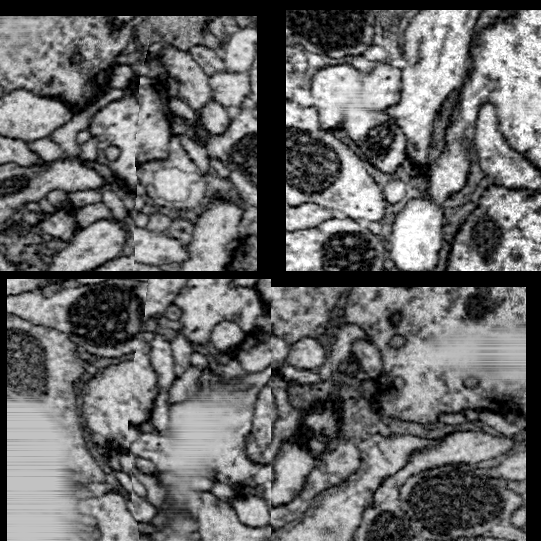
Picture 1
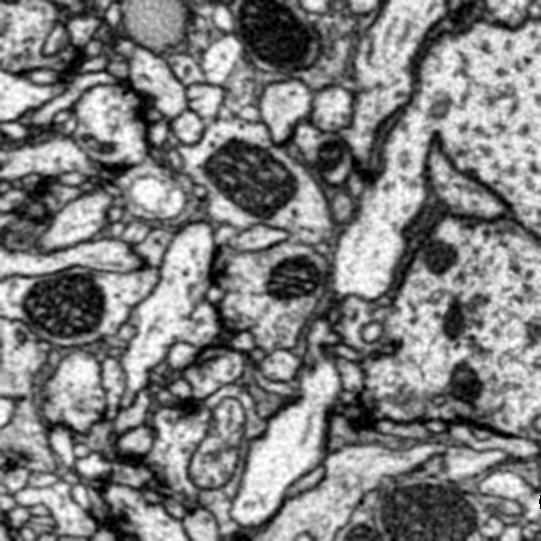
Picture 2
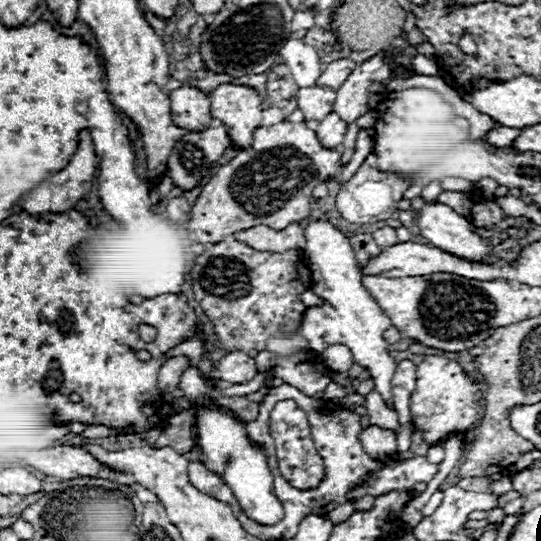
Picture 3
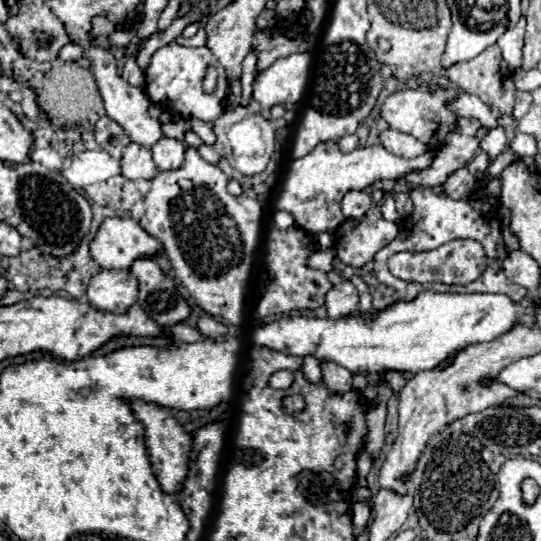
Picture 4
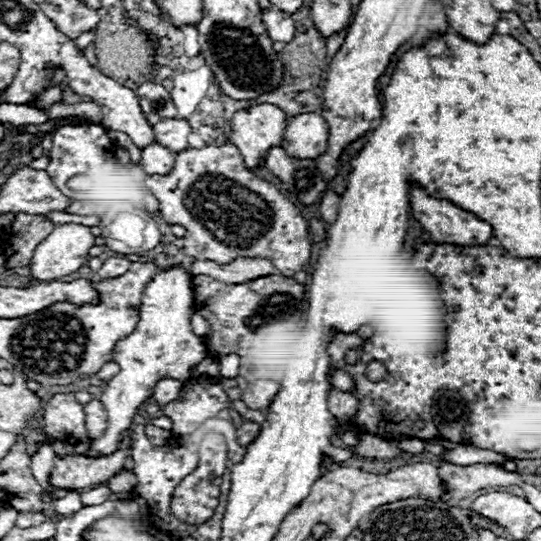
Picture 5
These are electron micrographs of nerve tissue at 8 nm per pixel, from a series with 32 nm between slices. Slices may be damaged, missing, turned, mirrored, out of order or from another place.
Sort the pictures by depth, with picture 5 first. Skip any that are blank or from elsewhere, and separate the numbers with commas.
5, 4, 2, 3, 1

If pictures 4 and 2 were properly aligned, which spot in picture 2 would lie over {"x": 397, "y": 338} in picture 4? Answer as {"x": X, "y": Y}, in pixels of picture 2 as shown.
{"x": 300, "y": 425}

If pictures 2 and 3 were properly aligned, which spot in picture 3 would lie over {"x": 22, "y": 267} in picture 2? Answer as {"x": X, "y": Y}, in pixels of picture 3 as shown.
{"x": 497, "y": 272}

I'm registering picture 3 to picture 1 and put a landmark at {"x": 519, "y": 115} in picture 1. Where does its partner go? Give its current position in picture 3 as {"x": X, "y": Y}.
{"x": 53, "y": 137}

